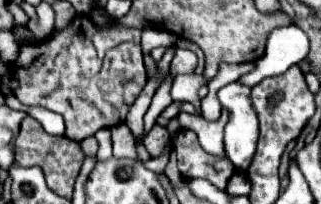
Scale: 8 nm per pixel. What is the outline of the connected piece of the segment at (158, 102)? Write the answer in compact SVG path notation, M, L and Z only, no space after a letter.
M169 73L165 77L165 81L161 83L161 87L157 89L157 93L153 97L153 103L151 103L151 107L149 107L147 115L145 115L145 129L151 129L155 125L155 119L161 115L161 111L173 103L173 99L171 99L171 83L173 83L173 77L175 75Z

